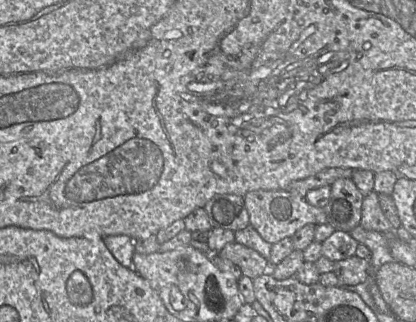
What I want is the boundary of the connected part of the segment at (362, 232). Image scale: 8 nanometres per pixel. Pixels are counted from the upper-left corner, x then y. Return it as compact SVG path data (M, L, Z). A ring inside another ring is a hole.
M359 224L349 233L360 244L364 244L371 250L371 267L373 267L375 275L374 283L377 283L376 272L378 269L386 263L396 262L390 252L392 241L399 239L396 237L396 231L394 230L393 233L370 231Z

